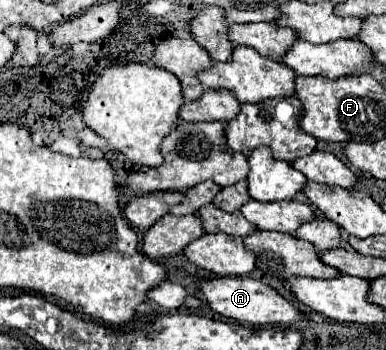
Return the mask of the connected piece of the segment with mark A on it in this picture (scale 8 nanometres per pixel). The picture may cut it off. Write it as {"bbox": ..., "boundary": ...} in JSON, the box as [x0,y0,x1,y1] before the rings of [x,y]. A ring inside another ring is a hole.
{"bbox":[196,277,302,325],"boundary":[[[214,277],[214,279],[200,279],[196,283],[204,303],[220,313],[222,317],[234,319],[238,323],[252,323],[252,325],[292,325],[298,321],[302,313],[294,309],[286,299],[282,299],[272,287],[252,279],[252,277]]]}

